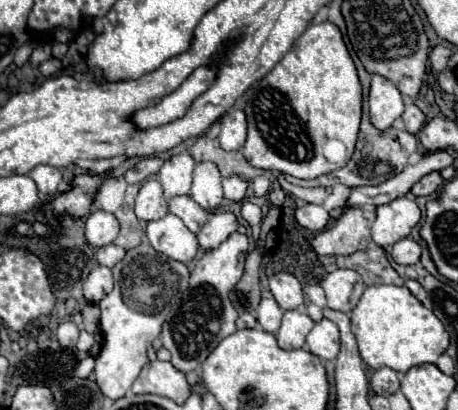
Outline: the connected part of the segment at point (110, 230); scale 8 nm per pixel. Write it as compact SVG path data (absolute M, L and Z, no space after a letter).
M93 211L85 221L85 239L93 247L103 247L115 241L119 233L119 221L113 213Z

